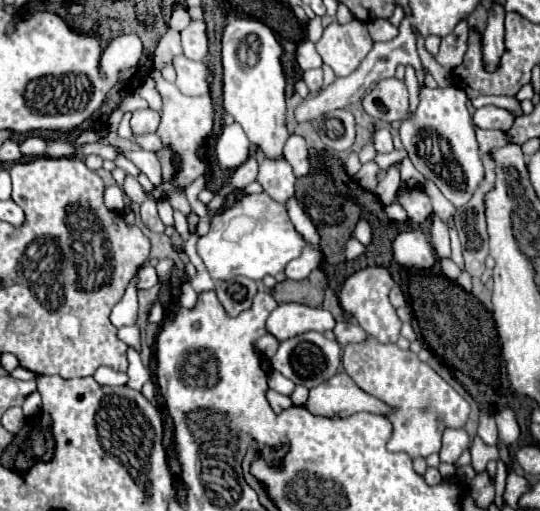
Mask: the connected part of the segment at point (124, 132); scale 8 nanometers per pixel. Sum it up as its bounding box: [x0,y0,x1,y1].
[119,112,143,142]

